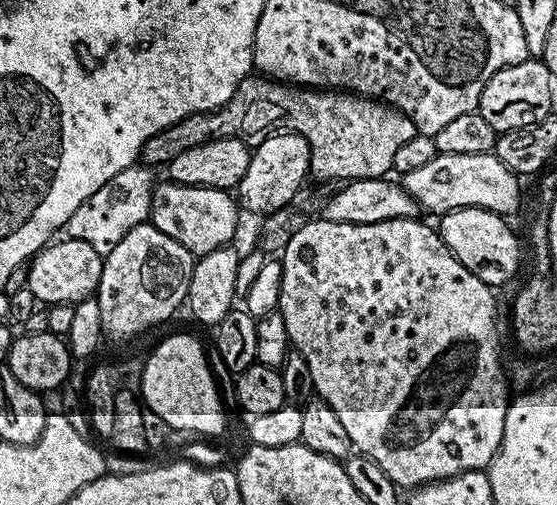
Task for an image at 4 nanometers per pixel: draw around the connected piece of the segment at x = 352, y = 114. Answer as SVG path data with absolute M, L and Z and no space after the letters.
M248 76L242 78L233 92L233 96L224 106L204 113L193 113L176 125L155 133L145 142L140 150L142 163L150 168L165 166L189 148L200 147L213 139L240 138L250 143L251 138L262 140L272 133L273 128L283 132L301 135L309 144L311 153L310 177L316 183L345 180L352 182L358 178L382 178L392 173L397 156L397 148L413 140L415 125L409 116L405 116L394 106L386 102L376 102L373 98L365 98L362 94L336 92L331 88L300 88L294 84L284 84L266 76Z

